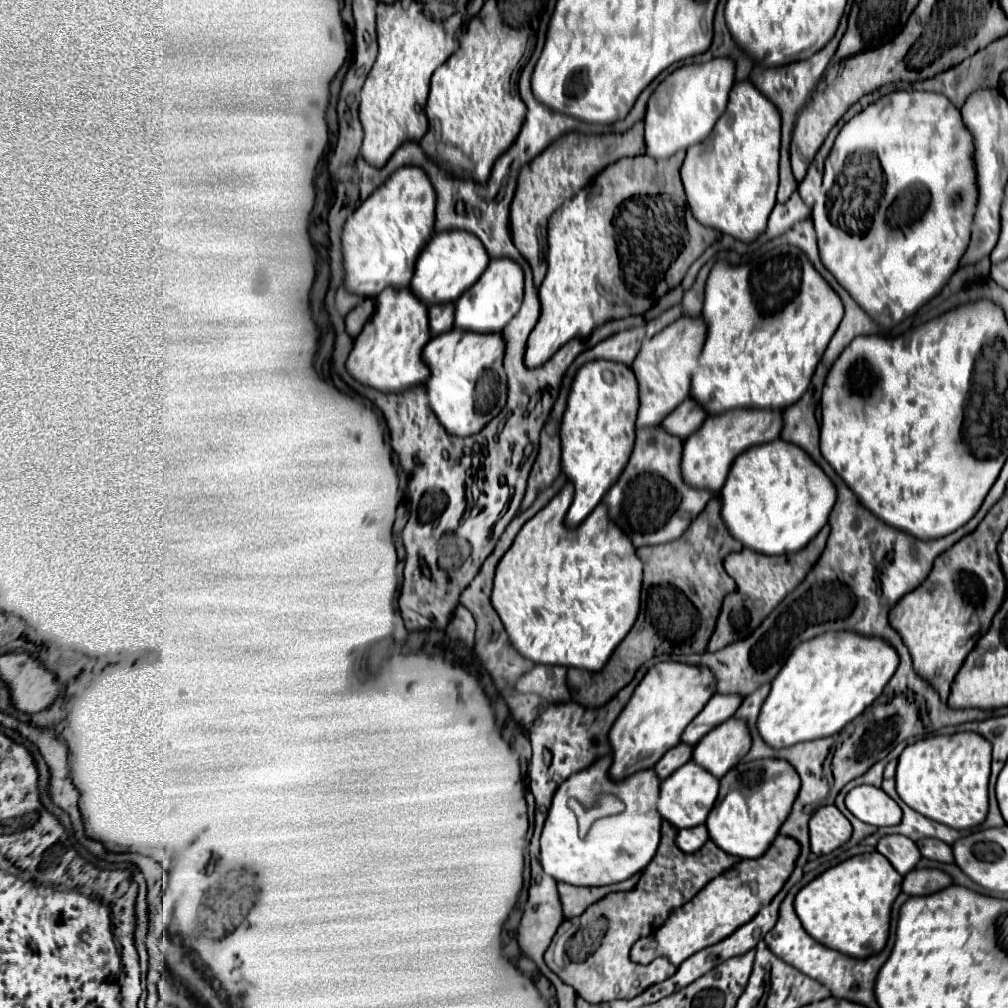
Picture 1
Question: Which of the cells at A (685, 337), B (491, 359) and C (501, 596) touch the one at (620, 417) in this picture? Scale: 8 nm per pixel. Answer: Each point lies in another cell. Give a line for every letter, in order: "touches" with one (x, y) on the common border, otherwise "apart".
A: touches (638, 395)
B: apart
C: touches (569, 507)

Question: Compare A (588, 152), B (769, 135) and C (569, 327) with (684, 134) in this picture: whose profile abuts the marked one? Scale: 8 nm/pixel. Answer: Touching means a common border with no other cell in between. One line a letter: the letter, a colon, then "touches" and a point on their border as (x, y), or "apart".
A: touches (644, 131)
B: touches (715, 121)
C: touches (664, 158)

